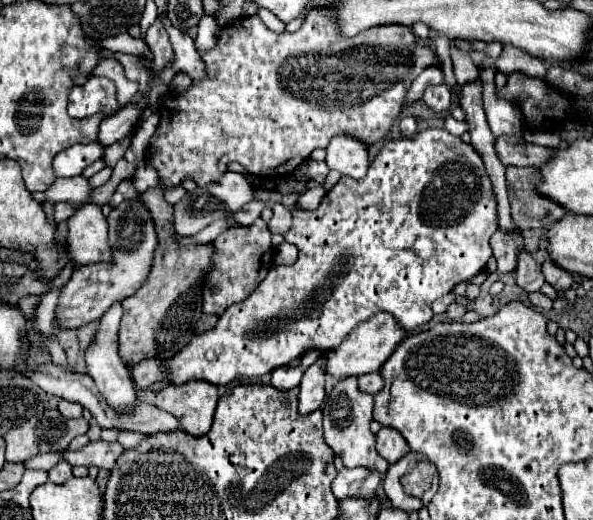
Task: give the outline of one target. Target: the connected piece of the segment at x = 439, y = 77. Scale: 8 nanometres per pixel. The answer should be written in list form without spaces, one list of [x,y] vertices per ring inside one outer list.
[[[428,66],[428,68],[412,82],[412,86],[410,86],[408,94],[406,94],[404,104],[416,102],[416,100],[422,96],[422,92],[424,92],[424,88],[426,88],[428,84],[446,84],[446,76],[444,76],[442,66]]]

